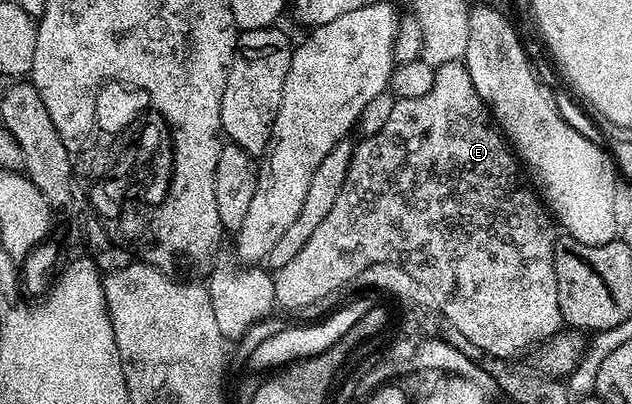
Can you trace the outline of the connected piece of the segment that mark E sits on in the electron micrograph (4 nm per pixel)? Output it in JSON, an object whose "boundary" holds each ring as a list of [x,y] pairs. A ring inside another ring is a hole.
{"boundary":[[[464,62],[445,63],[436,68],[435,81],[430,92],[414,99],[397,99],[394,104],[385,119],[385,124],[374,135],[367,136],[362,143],[358,142],[354,146],[351,165],[343,181],[343,189],[339,189],[339,197],[334,207],[327,213],[326,219],[316,227],[315,234],[308,239],[307,245],[303,245],[303,249],[299,249],[293,260],[287,261],[287,265],[276,268],[273,275],[276,306],[290,307],[293,313],[300,312],[301,307],[313,301],[336,296],[335,293],[340,287],[345,287],[352,279],[359,278],[365,270],[368,272],[376,267],[377,259],[401,259],[401,263],[405,263],[405,267],[409,267],[409,271],[413,271],[417,279],[425,279],[425,283],[433,287],[433,299],[437,299],[437,303],[445,307],[444,316],[453,319],[459,333],[463,333],[463,337],[467,337],[467,341],[471,341],[471,345],[475,345],[484,354],[493,355],[496,359],[513,361],[523,356],[521,354],[524,351],[531,350],[536,343],[539,343],[538,345],[549,343],[563,327],[553,268],[553,245],[559,238],[559,231],[544,202],[532,190],[529,192],[521,184],[521,179],[517,176],[518,160],[504,134],[495,126],[488,106],[479,97]]]}

